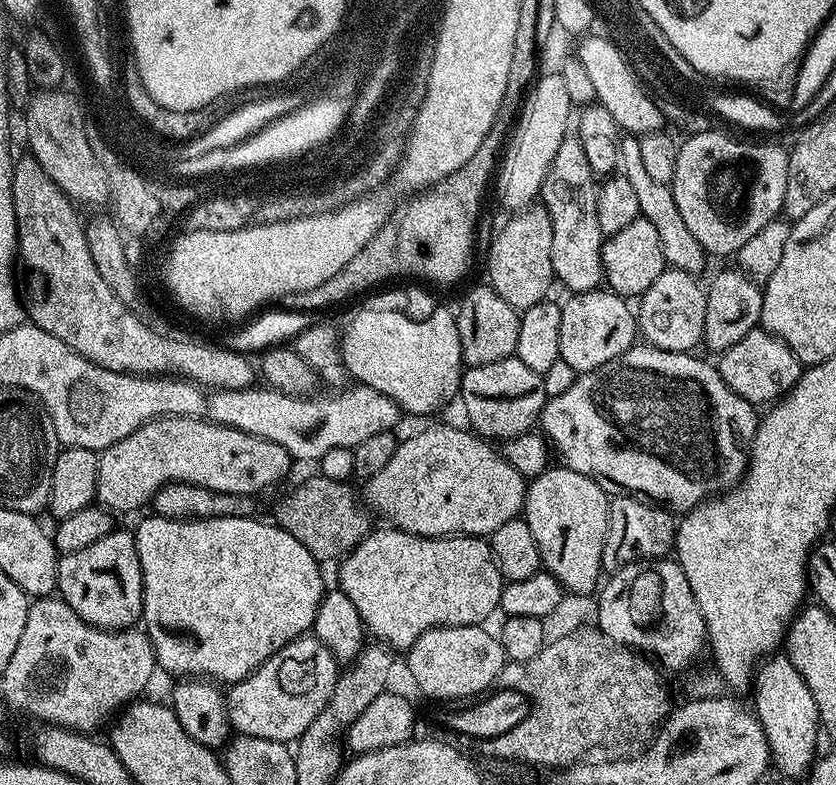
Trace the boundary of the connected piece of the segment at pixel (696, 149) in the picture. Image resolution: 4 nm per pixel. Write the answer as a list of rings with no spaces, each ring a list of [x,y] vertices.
[[[722,130],[694,133],[687,139],[678,147],[678,166],[674,166],[674,178],[670,185],[674,202],[690,234],[698,238],[698,246],[702,246],[709,257],[735,257],[758,230],[781,215],[786,198],[788,152],[776,144],[747,144],[744,140],[727,136]]]

